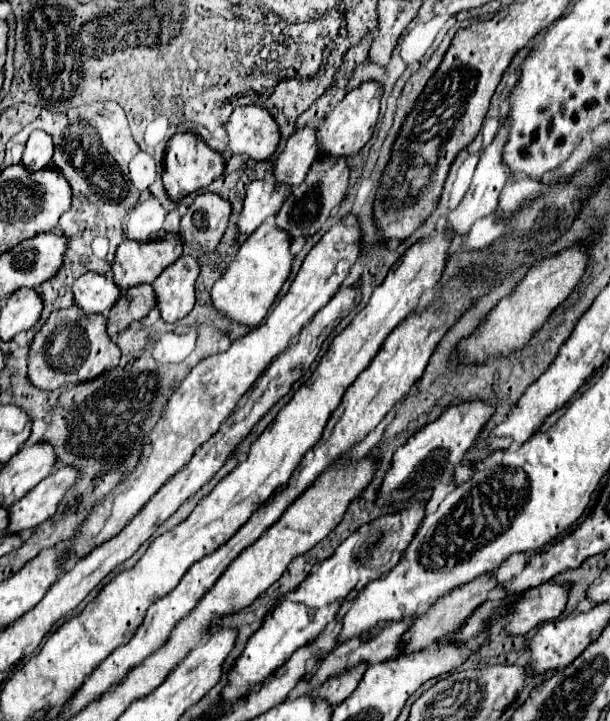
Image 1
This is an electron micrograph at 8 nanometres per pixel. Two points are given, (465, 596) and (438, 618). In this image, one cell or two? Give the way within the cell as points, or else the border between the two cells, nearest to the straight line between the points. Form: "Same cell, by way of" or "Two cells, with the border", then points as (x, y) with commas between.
Same cell, by way of (449, 606)

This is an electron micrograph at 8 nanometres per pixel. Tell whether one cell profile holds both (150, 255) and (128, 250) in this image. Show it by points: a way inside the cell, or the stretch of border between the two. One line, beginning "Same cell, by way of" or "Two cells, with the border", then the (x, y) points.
Same cell, by way of (149, 256)

